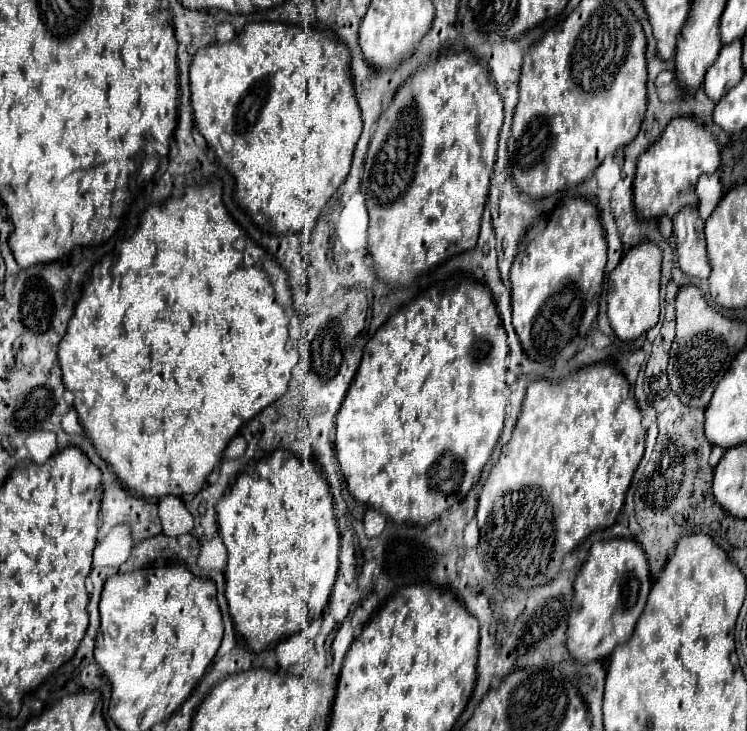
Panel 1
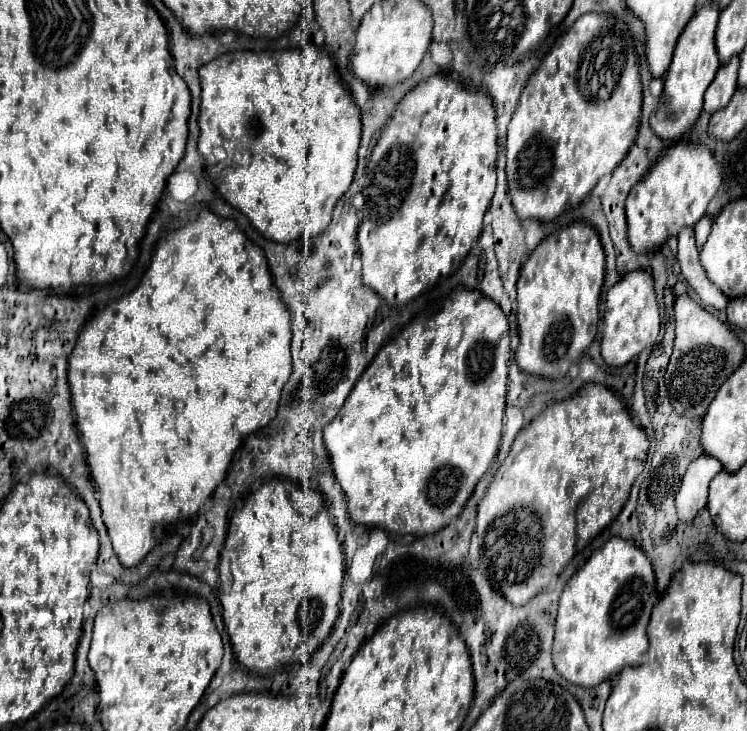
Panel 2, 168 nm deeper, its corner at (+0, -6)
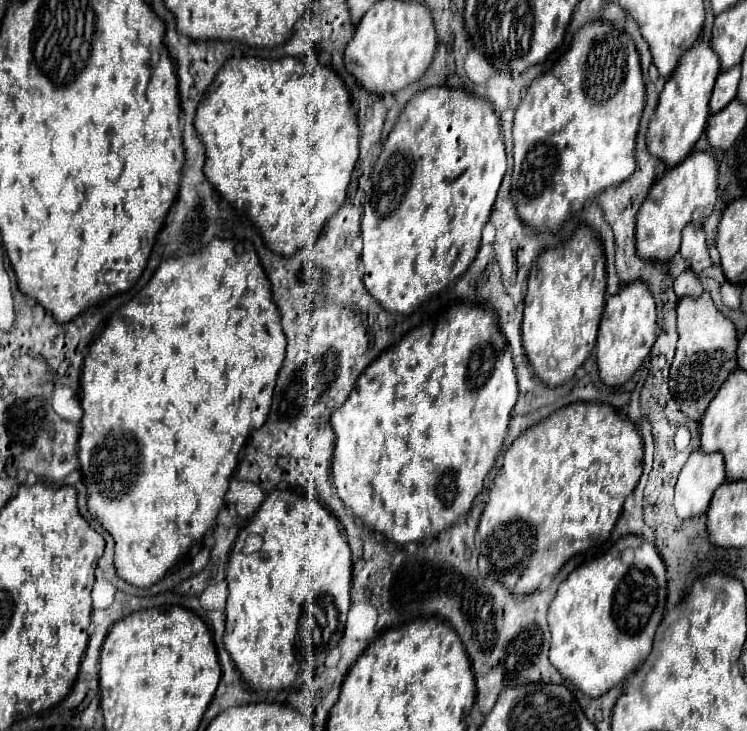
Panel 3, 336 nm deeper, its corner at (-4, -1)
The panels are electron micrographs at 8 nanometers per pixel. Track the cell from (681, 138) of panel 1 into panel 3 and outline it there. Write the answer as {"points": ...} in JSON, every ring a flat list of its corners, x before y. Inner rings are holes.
{"points":[[710,151,690,153,680,165,668,169,658,183,650,189,646,203,642,203,642,211,638,211,636,219,636,251,640,259,656,259,670,261,680,249,680,233,692,223,694,227,702,227,708,215,714,209,718,197,718,165]]}

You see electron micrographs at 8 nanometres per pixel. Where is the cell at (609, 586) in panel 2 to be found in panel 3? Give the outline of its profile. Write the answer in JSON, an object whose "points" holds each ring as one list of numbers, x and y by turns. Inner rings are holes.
{"points":[[632,535,622,537,606,555,588,565,574,569,566,581,560,583,556,597,548,609,548,625,552,633,550,663,558,667,560,675,578,687,584,695,596,699,632,675,652,651,654,633,664,617,666,605,666,567,656,547,640,541,632,547]]}

